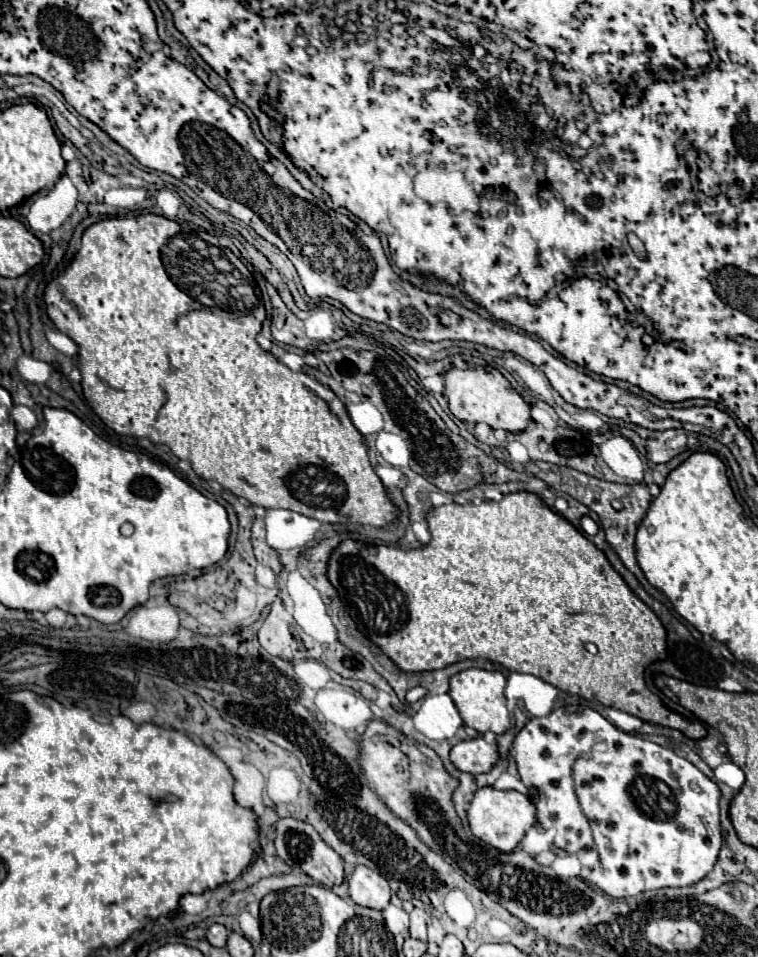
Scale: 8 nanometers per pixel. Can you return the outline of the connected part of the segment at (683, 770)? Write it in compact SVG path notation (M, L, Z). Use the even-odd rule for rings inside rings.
M565 704L545 718L531 718L517 732L511 754L515 758L519 778L527 788L527 796L537 808L539 824L545 830L555 830L553 844L557 848L579 858L579 878L587 884L597 886L599 882L599 888L605 894L613 898L627 898L645 890L691 886L713 870L721 848L721 792L715 782L711 782L689 760L677 756L671 748L615 728L593 708L581 704ZM583 826L591 826L591 846L587 838L589 828Z

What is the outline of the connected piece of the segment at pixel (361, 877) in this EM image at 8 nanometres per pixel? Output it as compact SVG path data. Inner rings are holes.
M355 866L353 874L347 878L347 884L351 900L359 906L383 910L389 904L389 882L375 870L369 870L367 866Z

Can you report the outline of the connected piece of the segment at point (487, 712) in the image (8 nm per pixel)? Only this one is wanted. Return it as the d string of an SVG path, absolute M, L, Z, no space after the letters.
M469 668L463 670L459 674L455 674L451 678L451 688L449 688L449 696L453 698L463 724L469 728L475 728L477 732L507 732L511 728L511 718L509 718L509 710L505 706L505 676L501 672L495 670L481 670L481 668Z

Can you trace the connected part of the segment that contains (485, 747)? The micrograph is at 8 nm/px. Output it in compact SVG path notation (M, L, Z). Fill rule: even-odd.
M473 738L459 742L449 754L453 766L461 772L481 774L489 772L497 762L497 742L485 742L485 738Z

